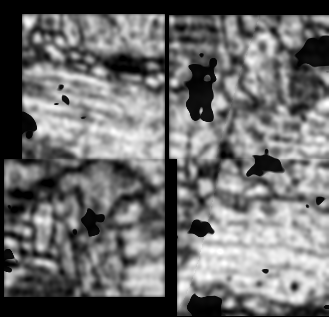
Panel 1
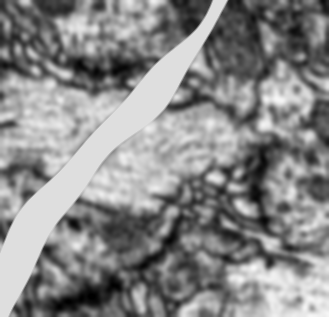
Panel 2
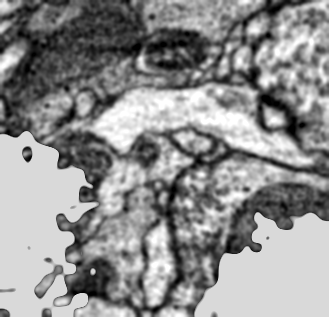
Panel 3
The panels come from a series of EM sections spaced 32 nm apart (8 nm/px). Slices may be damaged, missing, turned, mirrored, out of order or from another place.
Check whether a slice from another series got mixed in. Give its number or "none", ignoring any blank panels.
3

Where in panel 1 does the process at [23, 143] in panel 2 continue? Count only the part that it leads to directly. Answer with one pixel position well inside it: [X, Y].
[105, 120]

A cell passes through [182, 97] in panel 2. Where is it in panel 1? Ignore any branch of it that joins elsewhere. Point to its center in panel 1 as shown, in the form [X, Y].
[153, 81]

